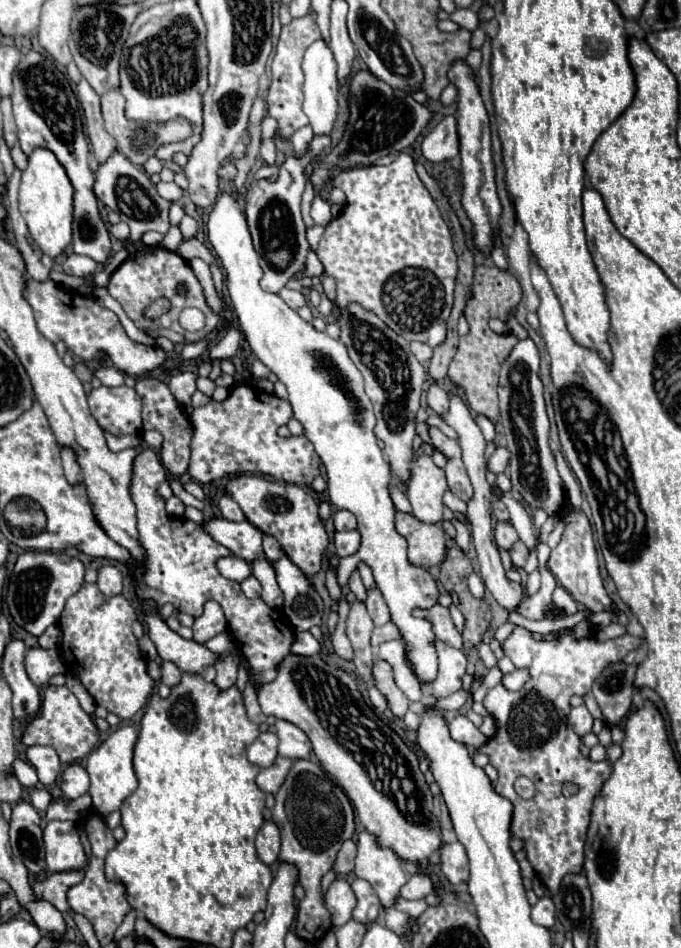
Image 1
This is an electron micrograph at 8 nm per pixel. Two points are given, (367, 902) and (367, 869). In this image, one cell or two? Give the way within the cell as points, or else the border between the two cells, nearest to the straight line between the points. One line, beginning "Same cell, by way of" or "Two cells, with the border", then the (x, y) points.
Two cells, with the border (353, 877), (364, 879), (365, 882), (372, 885), (372, 889), (376, 892), (377, 898), (380, 899), (383, 909)

